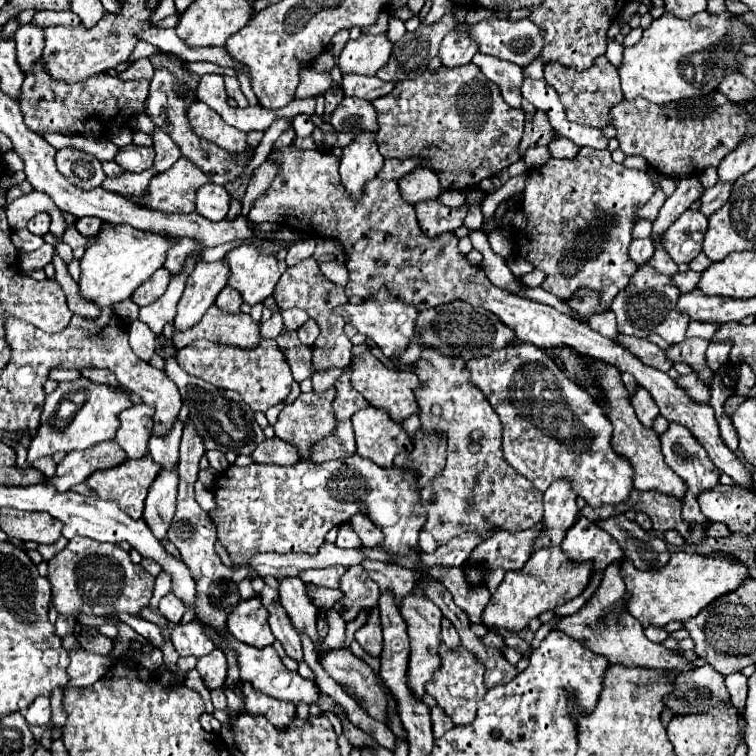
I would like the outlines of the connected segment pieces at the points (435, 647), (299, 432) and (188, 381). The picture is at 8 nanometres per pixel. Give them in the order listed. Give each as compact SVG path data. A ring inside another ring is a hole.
M415 589L411 595L407 595L403 599L401 605L401 617L407 623L407 633L411 639L411 655L409 655L409 671L407 671L407 679L409 679L409 687L411 691L421 699L425 695L425 683L431 679L431 675L439 669L441 659L437 655L439 651L439 643L441 643L441 611L435 603L431 603L421 589Z
M329 387L323 395L311 391L311 393L301 393L293 405L285 405L283 411L279 413L277 423L273 425L275 437L283 439L285 443L291 443L297 447L297 453L303 461L309 459L313 443L319 439L325 439L325 435L333 435L333 427L337 425L333 417L333 399L335 399L335 387Z
M165 357L165 375L177 385L177 389L185 397L185 405L189 407L189 417L195 423L199 435L203 437L205 449L217 449L223 453L233 451L237 455L251 455L255 447L261 441L265 441L263 429L257 425L253 411L235 391L213 387L211 383L185 373L175 361L175 357Z

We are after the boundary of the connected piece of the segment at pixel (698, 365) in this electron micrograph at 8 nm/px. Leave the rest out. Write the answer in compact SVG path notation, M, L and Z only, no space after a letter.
M687 337L683 343L673 345L671 349L667 349L667 355L669 355L669 359L673 359L677 363L687 363L693 371L697 371L699 379L705 381L705 385L709 387L711 379L713 379L713 371L707 365L707 359L705 359L707 347L709 347L707 339Z

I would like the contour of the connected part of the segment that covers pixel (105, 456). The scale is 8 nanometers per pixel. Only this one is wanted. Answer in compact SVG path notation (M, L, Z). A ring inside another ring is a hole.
M99 443L85 451L71 451L61 465L57 465L57 475L45 483L57 487L57 491L69 491L73 485L83 483L93 471L117 467L127 461L125 451L117 443Z

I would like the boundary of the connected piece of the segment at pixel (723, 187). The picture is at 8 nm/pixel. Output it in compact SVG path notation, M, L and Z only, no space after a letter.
M717 181L711 189L707 189L705 191L705 195L701 197L701 213L703 215L713 215L727 199L729 199L729 195L731 195L731 187L733 187L733 183L721 183L721 181Z

